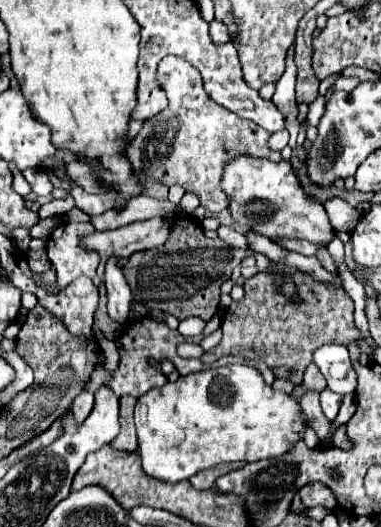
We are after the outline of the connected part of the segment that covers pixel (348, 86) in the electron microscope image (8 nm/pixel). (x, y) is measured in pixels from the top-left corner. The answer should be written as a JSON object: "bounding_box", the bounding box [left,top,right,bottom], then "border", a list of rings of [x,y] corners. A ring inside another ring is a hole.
{"bounding_box":[330,75,360,93],"border":[[[340,75],[340,77],[334,81],[334,85],[330,87],[330,91],[332,91],[332,93],[334,93],[334,91],[352,91],[358,83],[360,83],[360,79],[350,79],[350,77]]]}

